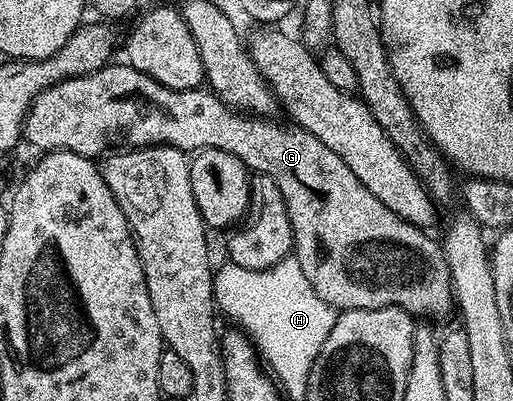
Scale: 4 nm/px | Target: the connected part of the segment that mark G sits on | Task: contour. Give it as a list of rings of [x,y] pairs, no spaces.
[[[113,62],[111,65],[104,67],[100,71],[95,71],[89,75],[82,77],[74,77],[62,81],[58,85],[54,85],[50,89],[46,89],[41,95],[34,100],[32,108],[29,109],[27,117],[24,119],[23,138],[28,139],[28,143],[32,147],[37,147],[37,152],[47,153],[50,151],[69,151],[70,153],[78,153],[87,159],[96,159],[103,156],[111,143],[120,143],[125,148],[133,147],[176,147],[179,151],[185,153],[195,153],[204,151],[207,147],[214,149],[222,149],[226,153],[234,153],[246,166],[249,172],[269,175],[278,185],[278,189],[282,189],[282,201],[286,201],[286,213],[290,213],[290,225],[294,233],[294,258],[298,261],[298,265],[302,265],[302,273],[306,273],[306,281],[310,281],[310,285],[314,285],[314,293],[318,293],[318,297],[322,297],[322,301],[326,301],[330,306],[335,307],[337,312],[357,311],[358,309],[382,309],[383,307],[400,307],[404,311],[408,311],[414,317],[420,315],[433,315],[434,318],[440,319],[443,315],[453,314],[454,311],[454,294],[452,292],[452,277],[450,269],[446,265],[446,257],[444,256],[443,246],[439,242],[436,243],[431,239],[427,230],[415,227],[412,223],[407,223],[402,217],[398,217],[394,213],[390,213],[390,209],[386,209],[386,205],[382,205],[382,201],[378,201],[378,197],[374,197],[374,193],[370,193],[370,189],[366,189],[366,185],[362,185],[362,181],[358,181],[358,177],[354,177],[354,173],[350,173],[350,168],[346,166],[346,161],[342,161],[342,157],[338,157],[338,153],[330,153],[330,149],[326,149],[326,145],[322,145],[322,141],[318,141],[318,137],[314,137],[309,131],[304,131],[301,127],[295,125],[287,125],[283,127],[280,123],[271,123],[273,120],[268,117],[257,117],[247,113],[241,113],[227,107],[227,105],[217,97],[210,89],[186,89],[185,91],[175,91],[166,85],[162,85],[158,81],[154,81],[154,77],[150,77],[146,73],[142,73],[138,69],[129,67],[127,62]]]

